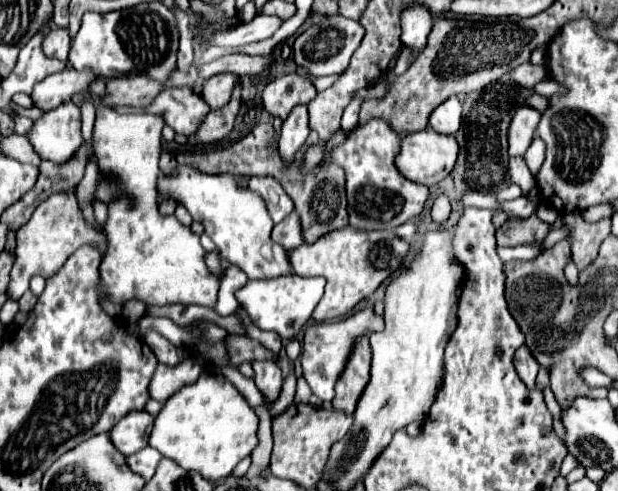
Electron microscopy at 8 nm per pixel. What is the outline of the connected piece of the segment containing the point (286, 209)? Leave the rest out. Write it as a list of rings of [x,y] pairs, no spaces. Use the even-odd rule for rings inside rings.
[[[251,175],[249,189],[259,193],[265,199],[267,209],[269,209],[269,217],[273,219],[273,223],[279,223],[281,219],[285,219],[291,213],[293,201],[275,177],[271,177],[271,175]]]

